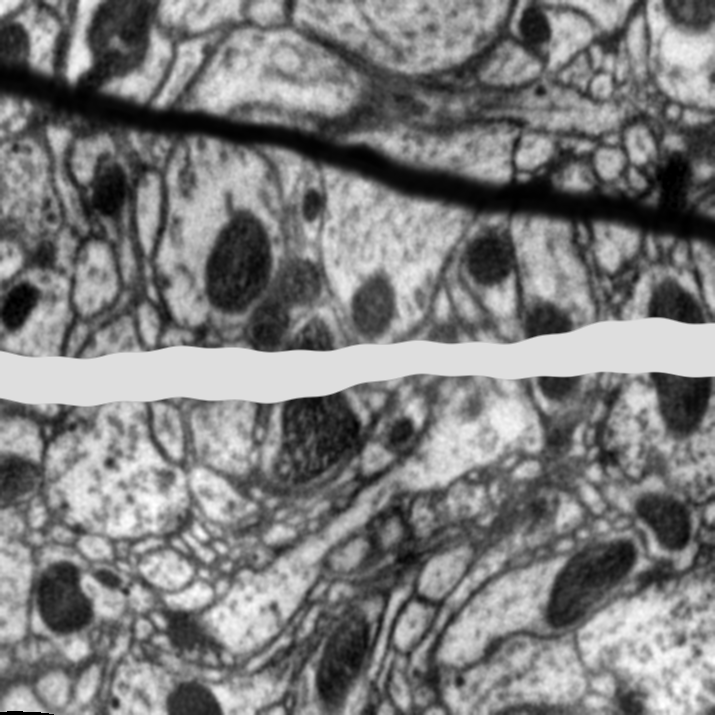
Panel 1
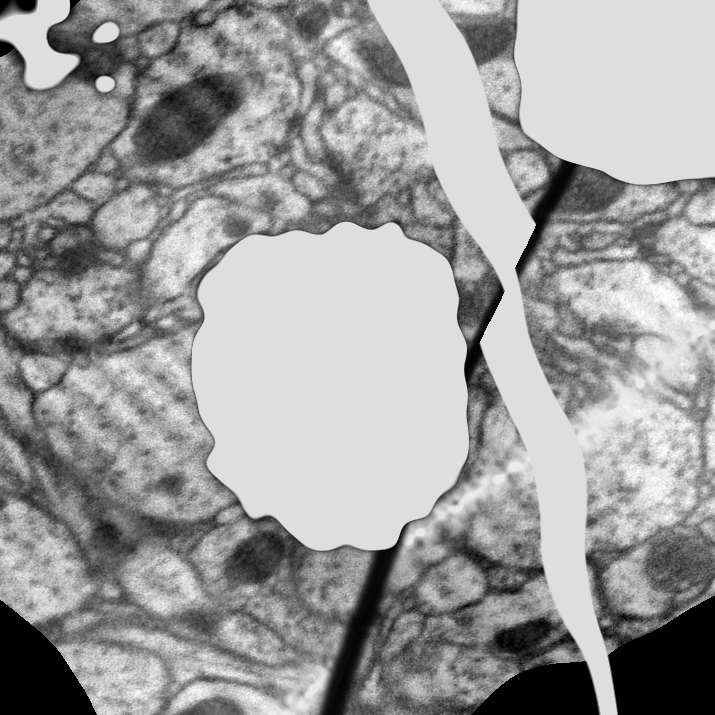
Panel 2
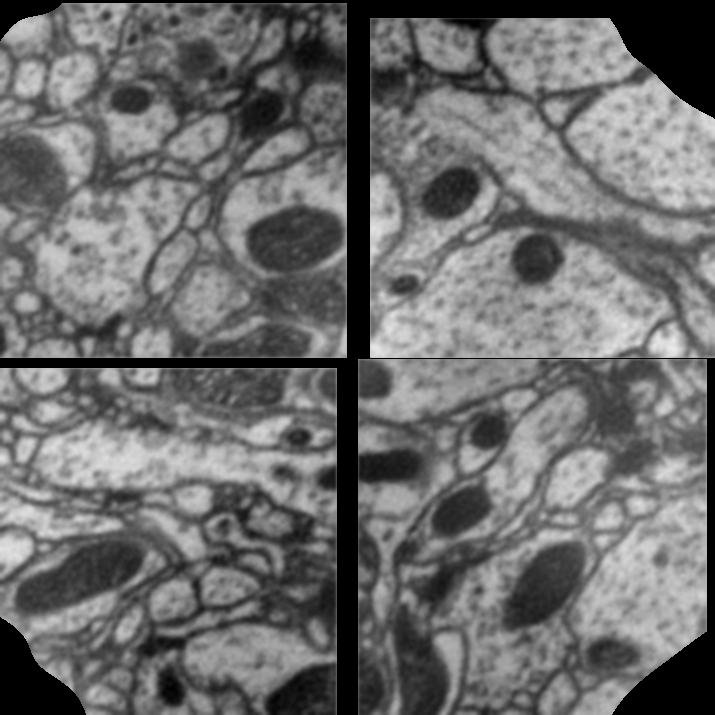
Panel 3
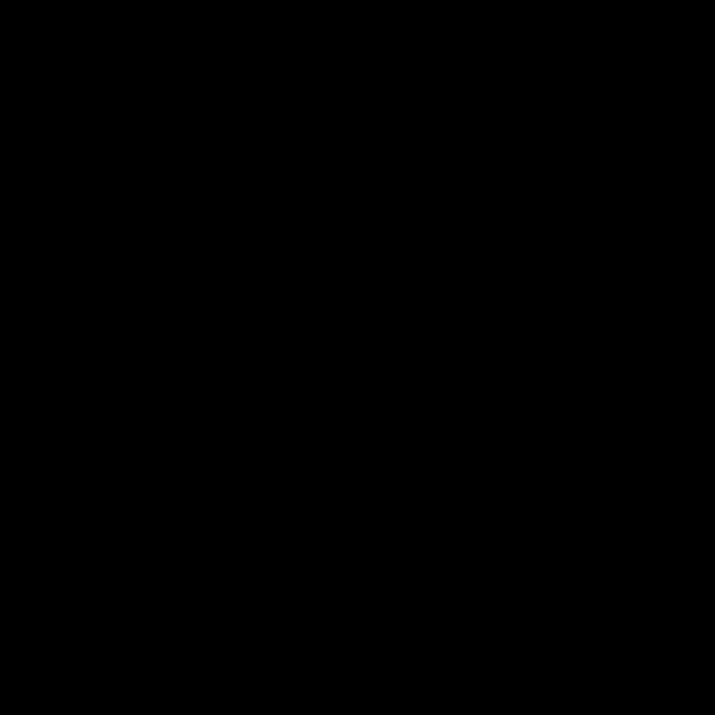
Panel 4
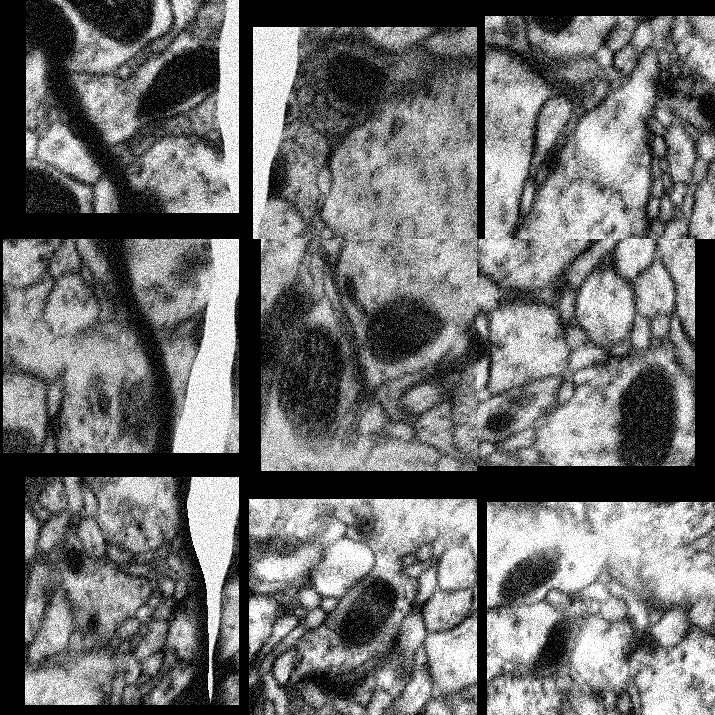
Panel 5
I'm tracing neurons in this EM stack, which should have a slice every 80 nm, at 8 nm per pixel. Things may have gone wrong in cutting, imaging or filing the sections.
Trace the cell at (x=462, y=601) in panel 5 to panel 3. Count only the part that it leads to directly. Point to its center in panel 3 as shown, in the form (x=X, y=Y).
(x=175, y=600)

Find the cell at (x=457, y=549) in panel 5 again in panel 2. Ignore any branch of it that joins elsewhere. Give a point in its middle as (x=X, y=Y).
(x=520, y=172)

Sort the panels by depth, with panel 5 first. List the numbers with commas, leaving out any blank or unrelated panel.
5, 2, 1, 3

